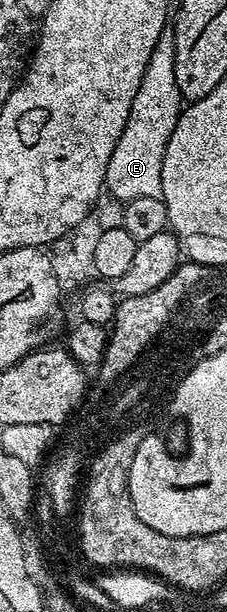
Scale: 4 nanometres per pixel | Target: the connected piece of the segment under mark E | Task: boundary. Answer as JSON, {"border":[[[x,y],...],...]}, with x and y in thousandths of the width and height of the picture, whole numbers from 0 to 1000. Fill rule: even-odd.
{"border":[[[736,46],[705,65],[687,65],[687,78],[670,78],[652,111],[634,111],[617,144],[599,144],[599,157],[581,163],[581,183],[564,183],[564,203],[546,216],[529,216],[529,229],[511,229],[493,261],[476,261],[463,309],[493,322],[524,324],[524,332],[604,327],[612,320],[714,320],[722,255],[806,178],[811,162],[793,144],[775,144],[767,51]]]}

